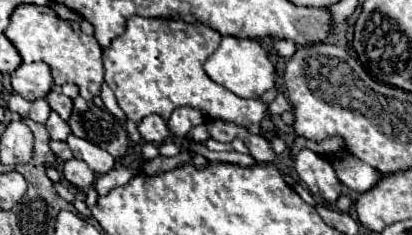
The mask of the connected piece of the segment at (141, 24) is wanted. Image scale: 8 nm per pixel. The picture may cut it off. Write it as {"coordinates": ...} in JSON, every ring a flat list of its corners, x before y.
{"coordinates":[[131,16,123,40,113,40,103,52,105,84,113,90,121,110,133,122,141,122,147,114,169,118,179,106,201,108,209,120,223,118,243,126,249,126,249,122,261,122,267,114,265,102,239,98,205,74,203,62,217,50,219,42,221,34,203,24,191,26,179,20]]}

